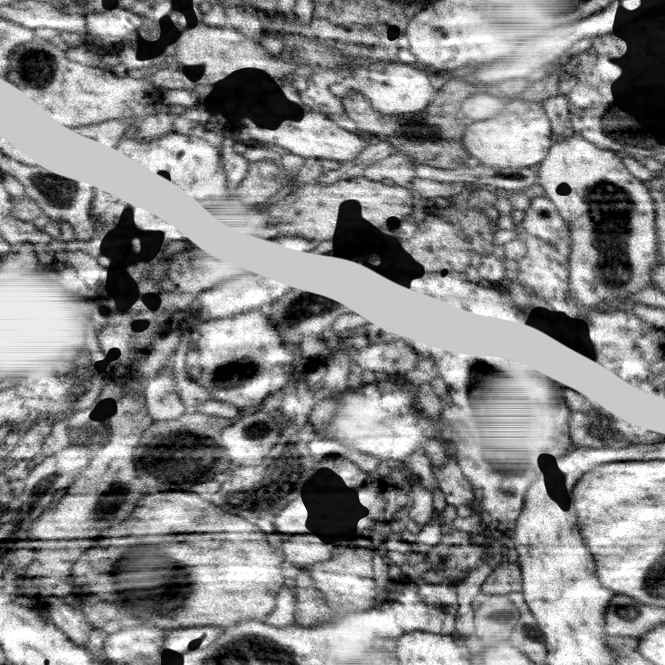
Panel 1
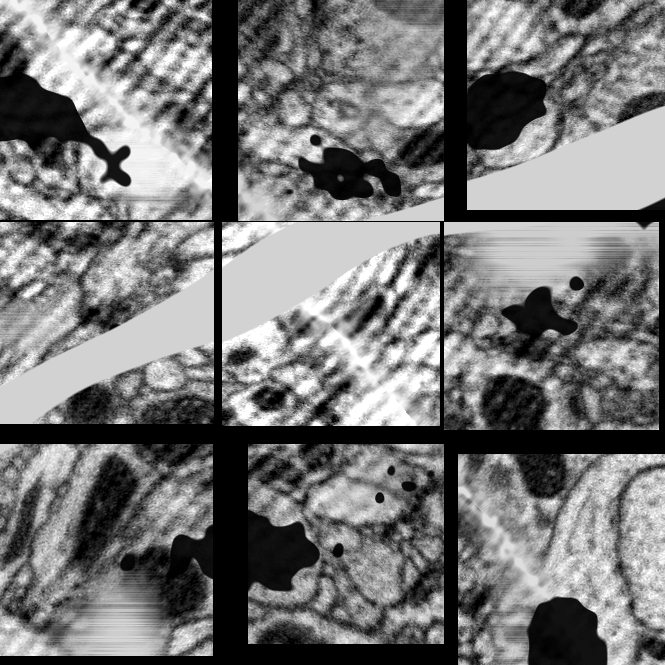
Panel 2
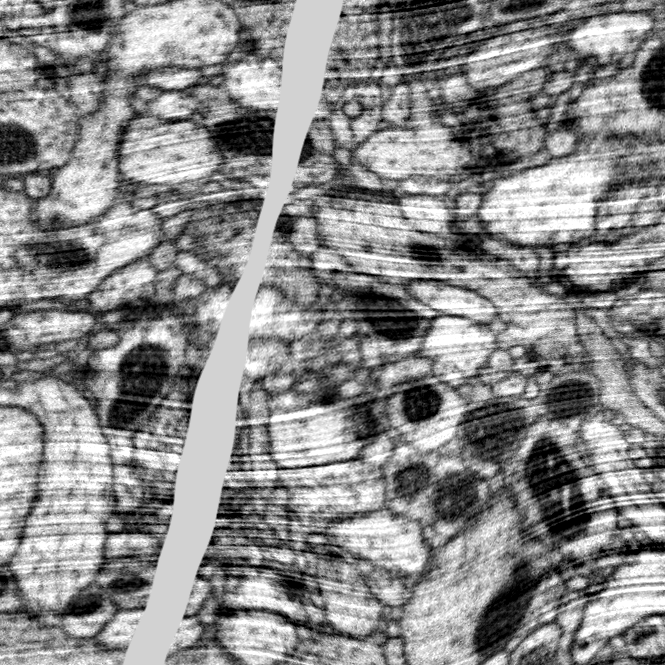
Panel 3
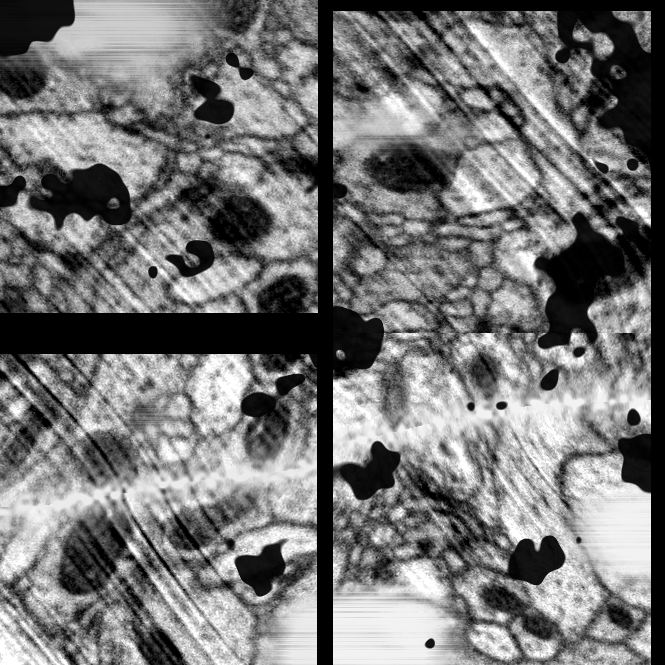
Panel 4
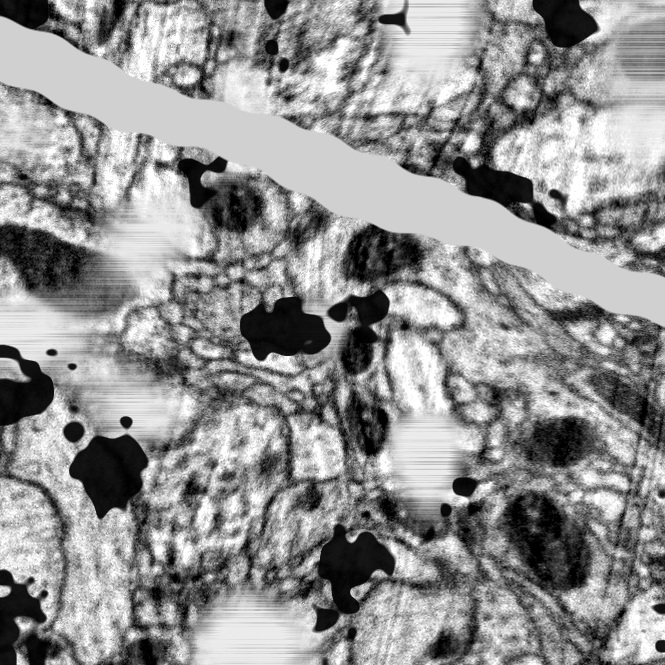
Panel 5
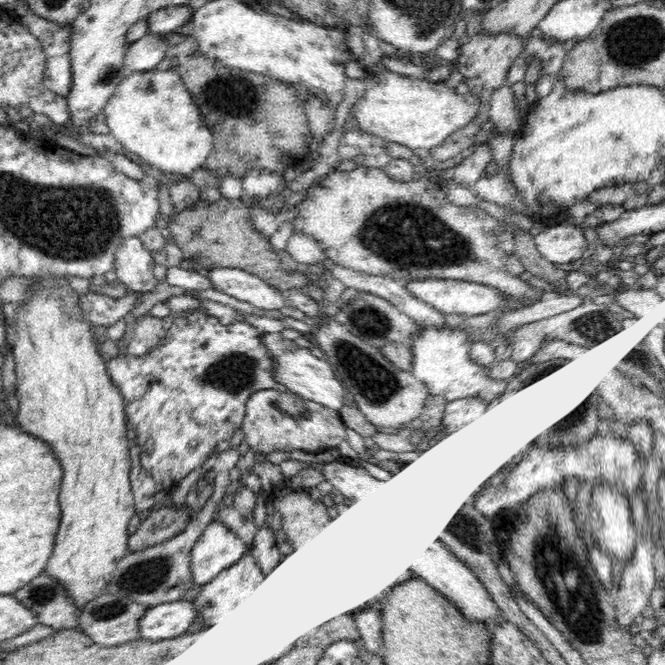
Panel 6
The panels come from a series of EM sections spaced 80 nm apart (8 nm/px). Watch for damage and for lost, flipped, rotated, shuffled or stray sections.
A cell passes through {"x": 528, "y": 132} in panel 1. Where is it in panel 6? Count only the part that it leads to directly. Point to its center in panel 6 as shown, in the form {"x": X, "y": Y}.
{"x": 152, "y": 114}

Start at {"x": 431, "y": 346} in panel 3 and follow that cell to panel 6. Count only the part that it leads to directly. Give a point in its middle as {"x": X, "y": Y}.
{"x": 441, "y": 359}

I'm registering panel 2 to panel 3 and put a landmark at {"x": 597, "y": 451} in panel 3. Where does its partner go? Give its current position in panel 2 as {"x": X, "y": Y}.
{"x": 47, "y": 495}

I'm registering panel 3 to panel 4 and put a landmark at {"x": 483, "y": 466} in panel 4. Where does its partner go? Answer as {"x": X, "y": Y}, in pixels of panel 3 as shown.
{"x": 123, "y": 461}

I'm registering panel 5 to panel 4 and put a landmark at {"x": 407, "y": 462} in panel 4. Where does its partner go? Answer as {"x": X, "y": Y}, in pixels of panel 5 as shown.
{"x": 226, "y": 541}

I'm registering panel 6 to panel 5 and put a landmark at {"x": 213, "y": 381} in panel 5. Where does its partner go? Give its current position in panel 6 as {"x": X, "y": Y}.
{"x": 180, "y": 306}

